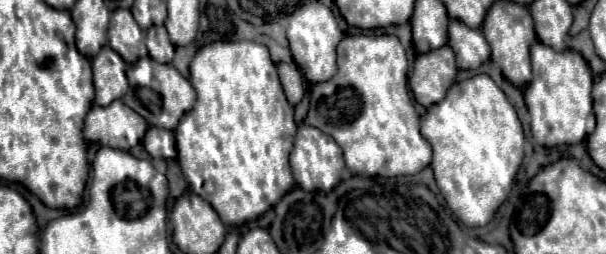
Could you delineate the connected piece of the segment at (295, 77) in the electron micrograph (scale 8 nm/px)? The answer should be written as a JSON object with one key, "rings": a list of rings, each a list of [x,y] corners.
{"rings":[[[277,64],[277,70],[279,70],[279,78],[281,78],[281,84],[283,84],[285,96],[295,106],[297,102],[301,102],[301,98],[305,94],[303,76],[301,76],[301,72],[295,64]]]}

